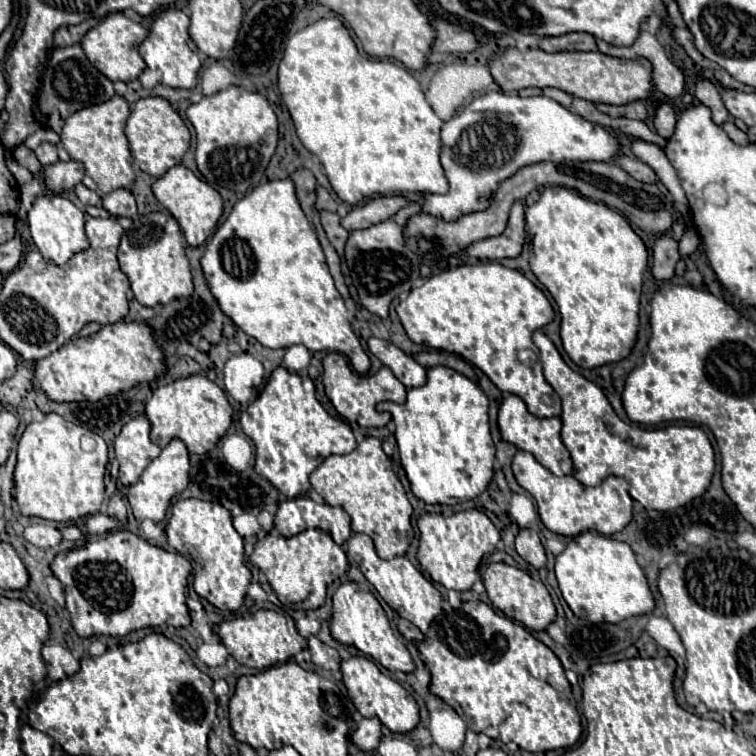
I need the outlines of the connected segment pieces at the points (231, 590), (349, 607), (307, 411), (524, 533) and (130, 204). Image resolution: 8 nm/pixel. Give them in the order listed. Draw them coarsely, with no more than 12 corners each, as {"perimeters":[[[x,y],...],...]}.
{"perimeters":[[[220,504],[172,506],[170,546],[194,562],[194,590],[244,604],[244,540]],[[372,592],[332,598],[332,638],[390,672],[412,672],[408,648]],[[276,368],[240,424],[254,470],[282,494],[310,490],[350,426],[308,376]],[[532,528],[516,536],[516,552],[534,568],[546,566],[544,546]],[[126,188],[112,190],[102,198],[110,214],[132,218],[136,200]]]}

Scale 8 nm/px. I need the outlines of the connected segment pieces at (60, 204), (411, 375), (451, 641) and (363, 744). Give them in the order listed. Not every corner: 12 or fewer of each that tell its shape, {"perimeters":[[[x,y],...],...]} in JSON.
{"perimeters":[[[40,194],[28,226],[42,258],[66,264],[86,250],[84,212]],[[380,338],[368,350],[406,386],[424,386],[426,368]],[[488,604],[416,645],[430,692],[528,752],[581,739],[558,656]],[[362,718],[352,742],[374,752],[382,738],[378,718]]]}

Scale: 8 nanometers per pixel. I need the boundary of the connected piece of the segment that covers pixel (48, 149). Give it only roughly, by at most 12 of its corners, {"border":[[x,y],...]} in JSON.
{"border":[[42,142],[36,148],[42,166],[58,162],[56,146]]}

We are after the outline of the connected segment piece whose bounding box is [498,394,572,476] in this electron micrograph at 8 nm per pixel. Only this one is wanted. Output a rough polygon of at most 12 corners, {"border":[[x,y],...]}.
{"border":[[510,394],[498,412],[506,442],[556,476],[572,472],[560,418],[538,418]]}

